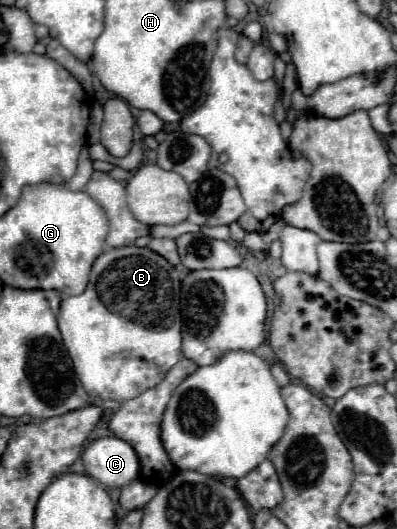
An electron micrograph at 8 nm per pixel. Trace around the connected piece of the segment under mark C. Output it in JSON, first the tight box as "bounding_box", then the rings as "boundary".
{"bounding_box":[82,437,140,487],"boundary":[[[100,437],[88,443],[82,455],[90,477],[106,487],[126,487],[140,477],[140,461],[130,443],[118,437]]]}

